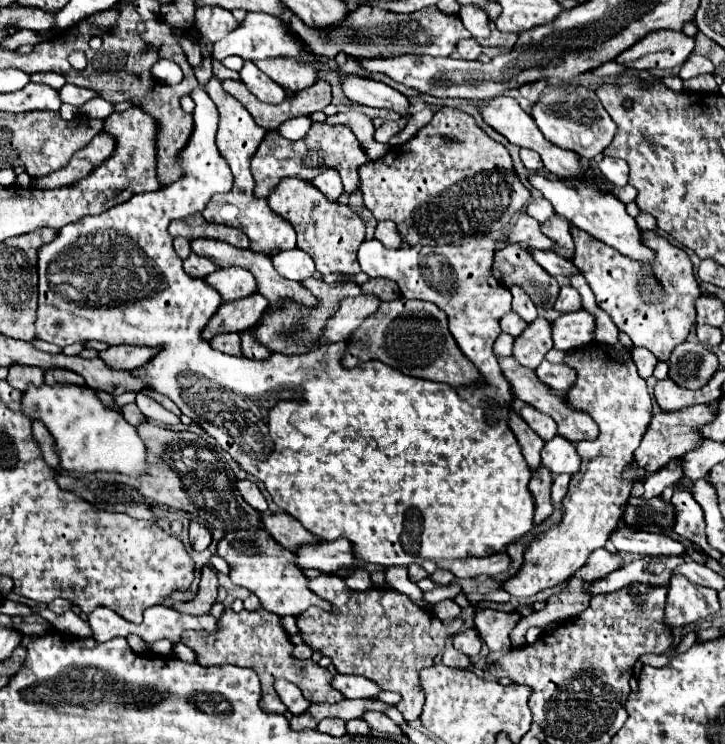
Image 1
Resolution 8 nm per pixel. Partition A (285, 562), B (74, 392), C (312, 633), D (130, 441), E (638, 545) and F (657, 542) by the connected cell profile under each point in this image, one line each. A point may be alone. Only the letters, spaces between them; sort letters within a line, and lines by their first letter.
A
B D
C
E F

